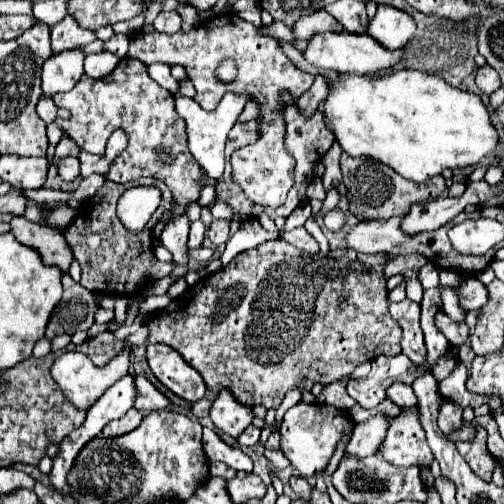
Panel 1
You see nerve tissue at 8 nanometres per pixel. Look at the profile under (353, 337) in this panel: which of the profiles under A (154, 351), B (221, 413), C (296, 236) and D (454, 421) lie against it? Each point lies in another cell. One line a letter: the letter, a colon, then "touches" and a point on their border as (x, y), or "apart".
A: touches (188, 363)
B: touches (231, 394)
C: touches (297, 247)
D: apart

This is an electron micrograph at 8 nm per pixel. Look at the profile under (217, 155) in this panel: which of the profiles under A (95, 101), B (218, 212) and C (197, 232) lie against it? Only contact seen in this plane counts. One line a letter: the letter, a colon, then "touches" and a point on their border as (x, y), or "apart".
A: touches (186, 133)
B: apart
C: apart

